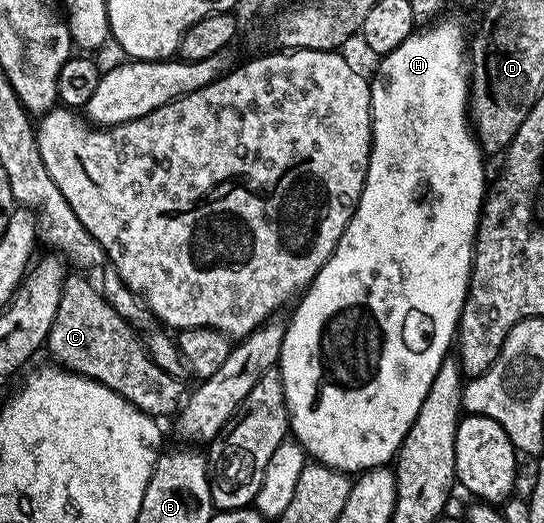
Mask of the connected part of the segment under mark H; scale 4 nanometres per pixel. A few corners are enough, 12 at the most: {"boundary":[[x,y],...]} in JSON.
{"boundary":[[468,34],[377,60],[360,201],[286,323],[289,434],[397,456],[451,354],[486,163]]}

